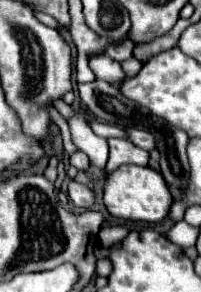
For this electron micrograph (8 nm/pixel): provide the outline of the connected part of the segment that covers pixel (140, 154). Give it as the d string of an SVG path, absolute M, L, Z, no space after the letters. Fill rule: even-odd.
M110 137L108 145L110 145L110 159L108 159L108 165L106 165L106 173L114 171L116 167L120 167L124 163L142 165L142 167L148 165L148 151L132 145L130 141Z

